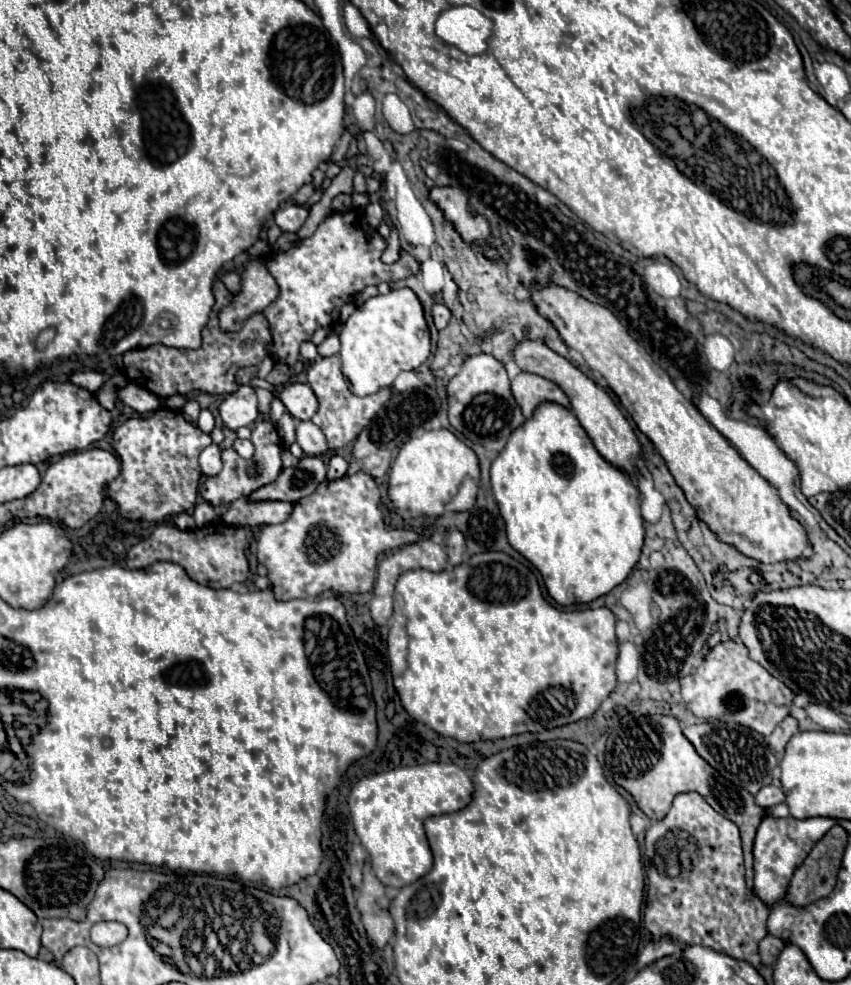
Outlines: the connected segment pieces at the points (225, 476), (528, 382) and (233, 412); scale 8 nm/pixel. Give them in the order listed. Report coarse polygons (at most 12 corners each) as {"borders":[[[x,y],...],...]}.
{"borders":[[[276,426],[252,428],[254,456],[222,450],[220,474],[200,484],[212,504],[232,504],[282,470]],[[528,372],[512,380],[512,394],[526,418],[544,402],[570,408],[554,382]],[[244,384],[220,404],[224,426],[252,426],[258,412],[254,386]]]}

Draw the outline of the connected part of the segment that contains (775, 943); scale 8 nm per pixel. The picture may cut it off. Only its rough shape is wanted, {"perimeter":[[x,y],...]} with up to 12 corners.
{"perimeter":[[764,938],[760,956],[764,964],[774,964],[786,944],[780,938]]}

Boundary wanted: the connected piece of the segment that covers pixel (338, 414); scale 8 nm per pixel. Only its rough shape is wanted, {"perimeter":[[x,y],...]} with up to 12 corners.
{"perimeter":[[318,356],[308,384],[320,408],[312,422],[338,450],[356,440],[390,388],[354,396],[340,358]]}

